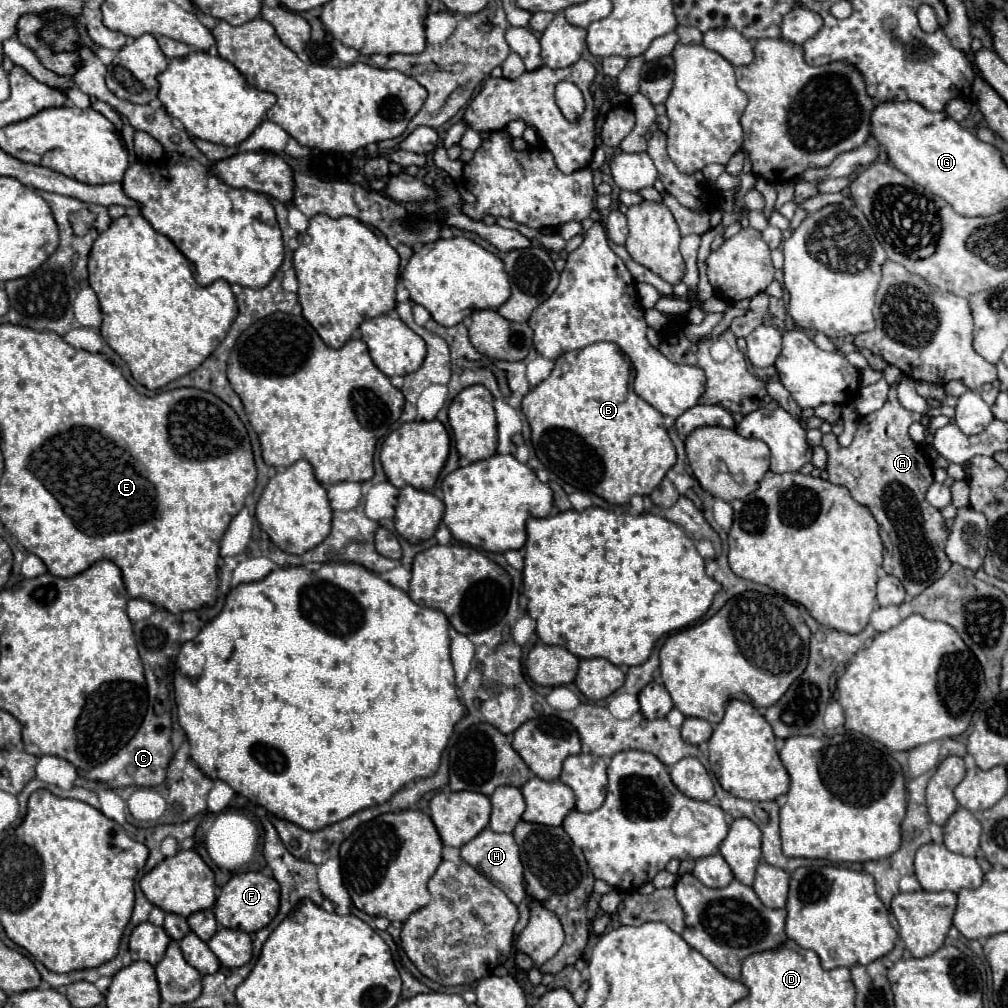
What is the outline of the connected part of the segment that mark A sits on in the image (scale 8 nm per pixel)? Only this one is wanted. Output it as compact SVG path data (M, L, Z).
M891 387L885 405L879 411L861 417L849 447L841 447L833 433L823 435L821 443L829 455L829 481L847 487L851 497L873 513L885 547L883 569L897 577L911 597L919 595L951 567L951 561L943 551L947 541L945 521L939 509L925 501L925 491L933 483L931 461L907 433L909 425L919 419L921 413L907 411L899 403L897 391Z

